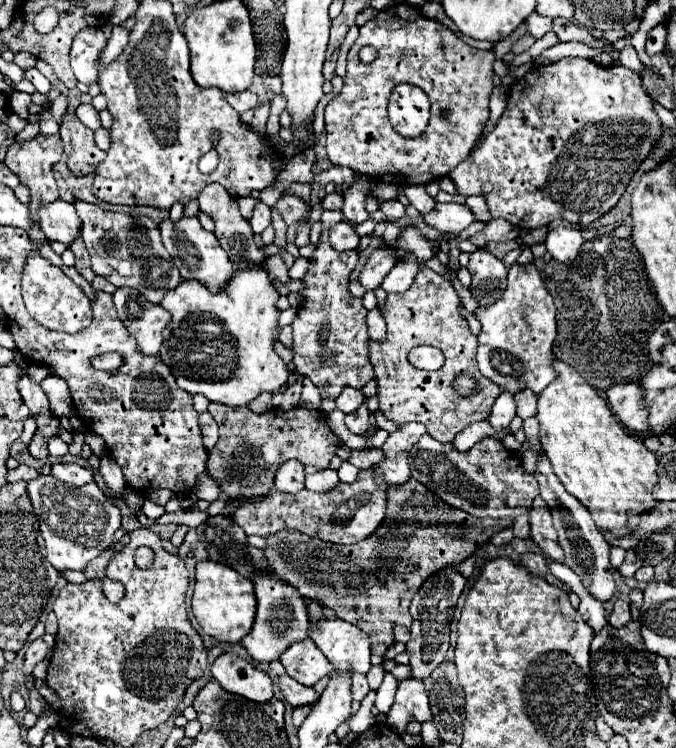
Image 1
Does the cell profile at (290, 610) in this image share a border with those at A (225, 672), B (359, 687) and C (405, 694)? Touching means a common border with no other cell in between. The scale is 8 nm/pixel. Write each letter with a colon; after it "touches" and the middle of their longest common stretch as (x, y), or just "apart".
A: touches (253, 662)
B: apart
C: apart

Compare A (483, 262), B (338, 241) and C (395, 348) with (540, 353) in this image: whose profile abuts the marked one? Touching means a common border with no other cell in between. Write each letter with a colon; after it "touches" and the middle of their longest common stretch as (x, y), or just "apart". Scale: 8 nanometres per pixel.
A: touches (501, 294)
B: apart
C: touches (481, 372)

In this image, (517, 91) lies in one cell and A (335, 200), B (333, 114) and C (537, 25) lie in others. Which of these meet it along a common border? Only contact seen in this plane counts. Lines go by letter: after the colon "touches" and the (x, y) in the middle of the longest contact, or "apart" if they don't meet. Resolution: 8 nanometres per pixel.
A: apart
B: touches (459, 163)
C: apart

